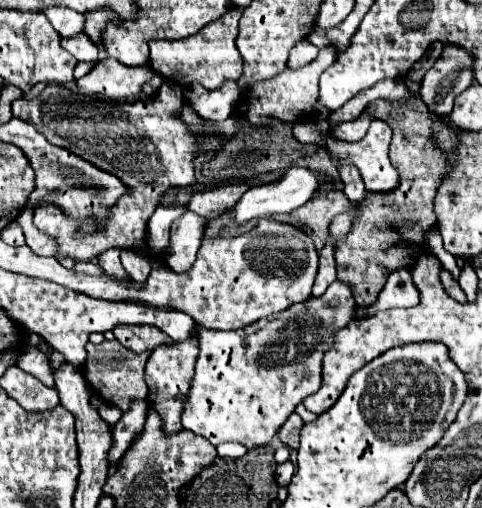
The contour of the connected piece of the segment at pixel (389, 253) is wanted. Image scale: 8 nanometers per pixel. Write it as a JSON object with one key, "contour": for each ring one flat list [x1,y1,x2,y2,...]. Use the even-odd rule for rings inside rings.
{"contour":[[419,97,411,101,373,101,365,107,357,121,339,123,331,127,331,133,333,137,339,137,343,141,361,141,367,133,369,123,375,119,385,121,393,129,389,158,399,173,399,185,387,193,367,191,367,197,365,201,361,201,361,205,353,205,341,189,321,189,321,193,313,195,313,201,309,201,309,205,303,205,301,209,289,213,291,221,305,225,319,241,329,239,329,225,335,215,353,215,353,225,347,237,335,241,335,261,337,279,351,287,355,303,361,305,359,309,369,307,377,299,391,271,411,271,415,267,415,261,425,253,427,233,437,225,437,217,433,213,433,197,437,185,441,183,441,177,445,175,445,161,433,147,433,115]]}

